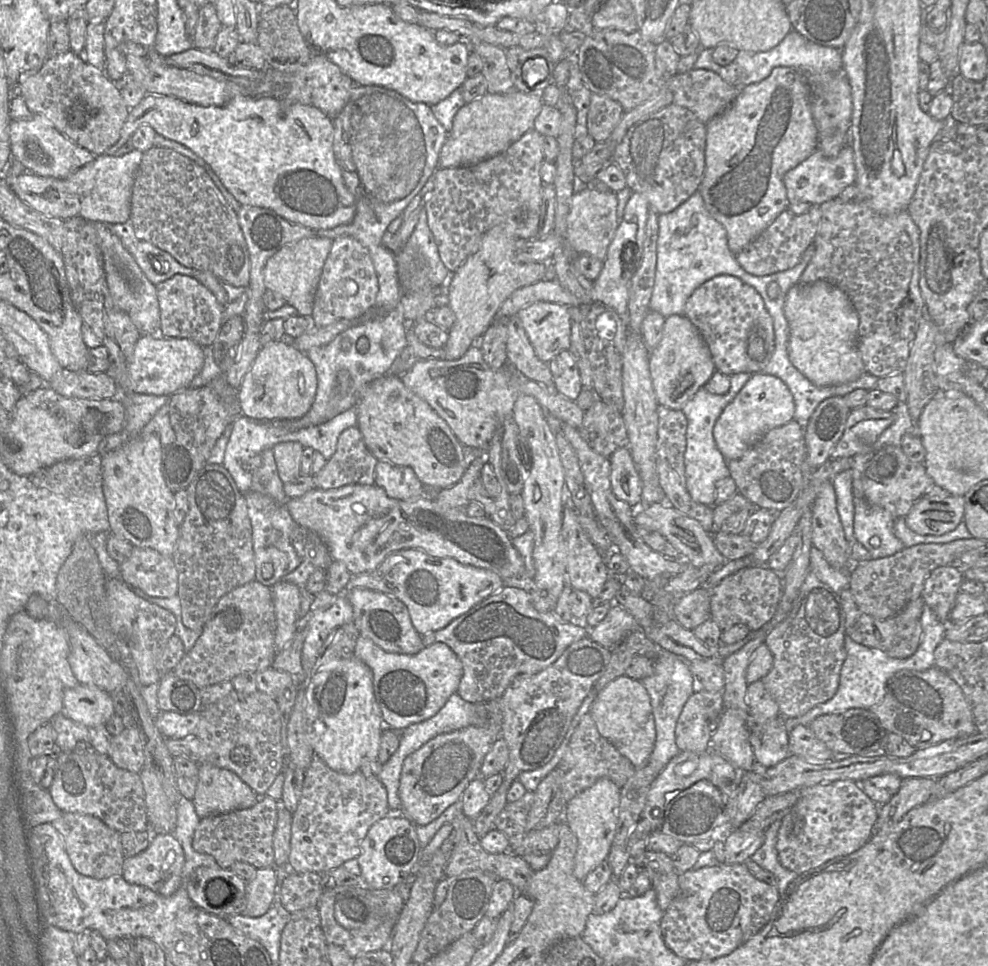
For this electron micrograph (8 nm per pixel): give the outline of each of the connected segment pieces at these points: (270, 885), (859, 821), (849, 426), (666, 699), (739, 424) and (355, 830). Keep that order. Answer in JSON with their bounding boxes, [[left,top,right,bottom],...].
[[241,868,278,917],[776,780,879,875],[831,405,893,458],[640,650,693,778],[713,372,794,460],[291,754,389,873]]

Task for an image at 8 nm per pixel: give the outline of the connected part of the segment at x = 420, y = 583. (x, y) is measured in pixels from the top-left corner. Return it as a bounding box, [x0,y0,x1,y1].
[346,549,504,636]

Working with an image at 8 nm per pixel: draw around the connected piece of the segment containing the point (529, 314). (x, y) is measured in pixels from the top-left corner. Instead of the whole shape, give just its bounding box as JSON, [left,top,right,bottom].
[517,301,571,364]

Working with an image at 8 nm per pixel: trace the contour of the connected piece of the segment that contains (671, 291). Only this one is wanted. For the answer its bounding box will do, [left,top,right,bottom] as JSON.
[650,190,815,317]

